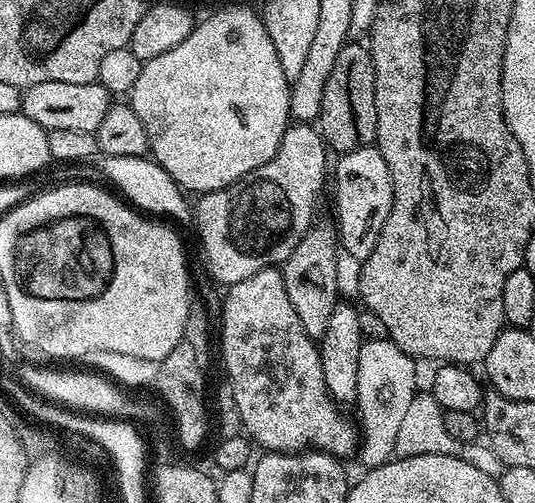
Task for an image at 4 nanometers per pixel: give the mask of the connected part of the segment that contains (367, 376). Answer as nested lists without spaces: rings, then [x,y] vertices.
[[[387,337],[365,339],[357,354],[357,396],[359,445],[357,457],[360,456],[363,467],[374,469],[389,461],[394,454],[397,431],[411,404],[416,387],[417,361],[403,353],[394,342]]]

